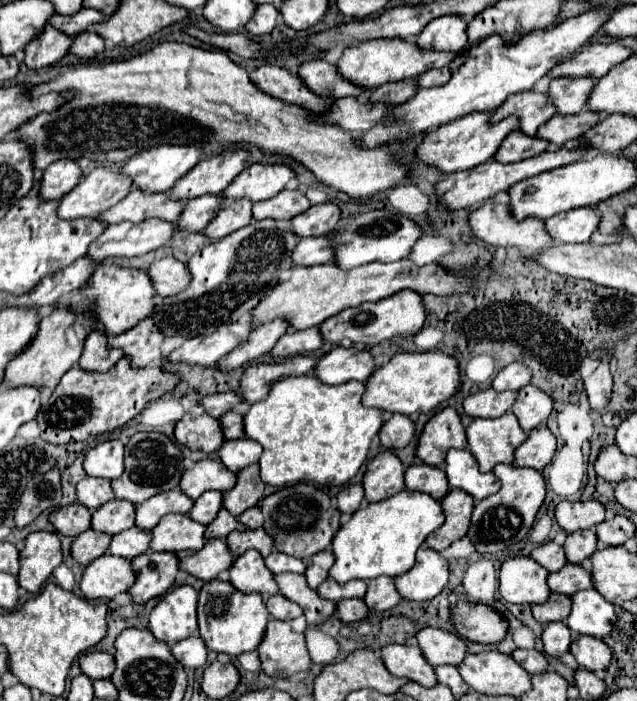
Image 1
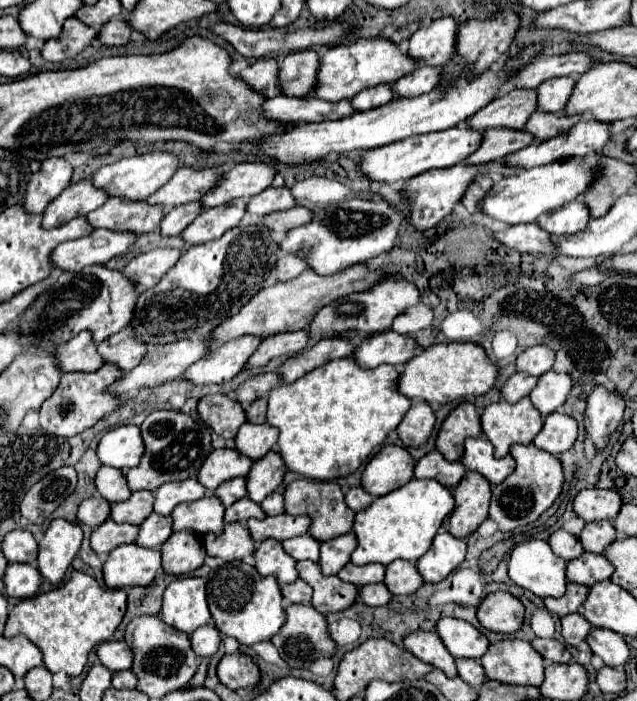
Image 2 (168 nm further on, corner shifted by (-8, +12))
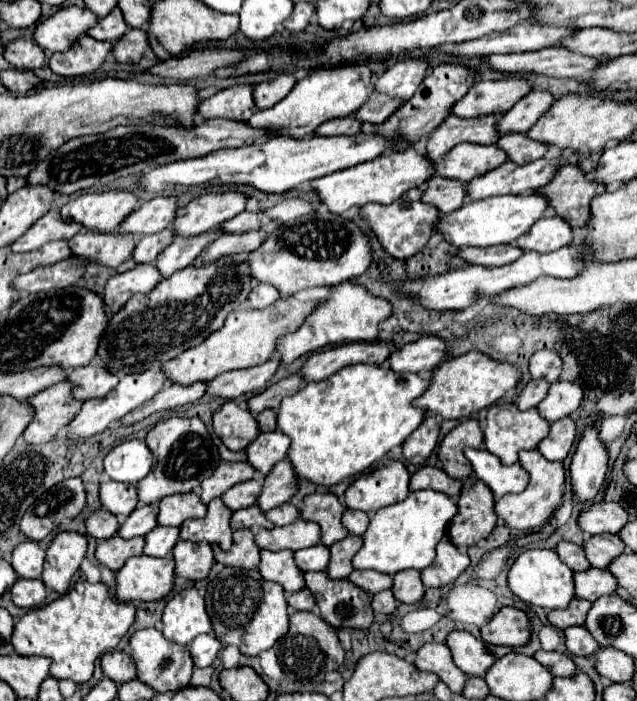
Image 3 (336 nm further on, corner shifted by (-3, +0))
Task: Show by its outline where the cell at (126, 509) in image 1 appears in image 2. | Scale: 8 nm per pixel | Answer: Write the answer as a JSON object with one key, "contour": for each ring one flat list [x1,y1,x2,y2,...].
{"contour":[[147,490,133,492,129,500,111,504,111,520,127,522,127,524,141,524,153,512,155,496]]}

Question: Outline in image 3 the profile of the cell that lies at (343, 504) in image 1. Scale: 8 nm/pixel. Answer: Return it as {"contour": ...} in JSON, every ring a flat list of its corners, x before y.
{"contour":[[346,508,344,516,342,516,342,524,348,532,352,534,364,534,366,528,368,528,368,514,366,512,360,512,360,510,350,510]]}

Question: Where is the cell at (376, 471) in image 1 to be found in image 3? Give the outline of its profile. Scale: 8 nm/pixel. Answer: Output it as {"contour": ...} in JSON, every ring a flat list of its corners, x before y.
{"contour":[[388,460,372,472,356,478,346,490,346,506,374,514,378,508,400,502,408,496,410,474,400,460]]}

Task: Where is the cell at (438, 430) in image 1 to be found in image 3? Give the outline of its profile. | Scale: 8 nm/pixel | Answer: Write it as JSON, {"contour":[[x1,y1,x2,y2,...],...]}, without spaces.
{"contour":[[470,418,460,422,454,430,450,430,438,448,438,460,442,470,452,478,464,478,472,474,472,466,464,456,464,448,480,448,482,446,482,430,478,420]]}

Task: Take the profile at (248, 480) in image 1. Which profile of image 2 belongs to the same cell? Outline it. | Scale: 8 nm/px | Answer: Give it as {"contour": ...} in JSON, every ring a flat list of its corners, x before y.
{"contour":[[269,452,261,460,255,460,251,466,251,472,247,474,247,490,249,498,257,504,261,504,269,494,273,494,285,478,287,466,283,464,283,458,279,452]]}

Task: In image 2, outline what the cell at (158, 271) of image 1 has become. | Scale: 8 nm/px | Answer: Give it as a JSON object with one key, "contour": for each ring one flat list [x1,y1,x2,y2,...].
{"contour":[[159,248,145,254,135,256,125,268,123,274,141,290,153,288,167,274,169,268,175,266,181,252,175,248]]}

